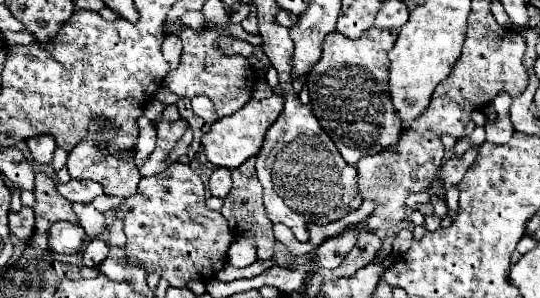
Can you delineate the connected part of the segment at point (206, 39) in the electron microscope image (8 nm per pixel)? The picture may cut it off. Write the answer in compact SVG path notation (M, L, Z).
M211 27L197 35L191 29L183 29L179 37L183 41L183 55L181 55L179 67L167 73L165 77L167 87L179 97L189 97L189 99L197 95L209 97L215 103L219 117L229 117L235 111L239 111L251 99L251 89L257 81L257 75L251 69L249 61L241 55L231 55L231 57L223 55L215 47L215 39L219 39L221 35Z

